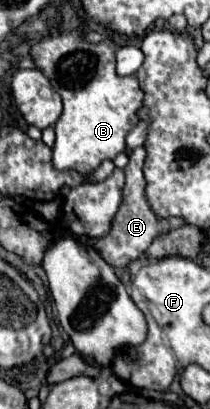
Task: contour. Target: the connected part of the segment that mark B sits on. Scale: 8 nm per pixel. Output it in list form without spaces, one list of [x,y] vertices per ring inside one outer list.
[[[81,29],[61,31],[57,37],[47,35],[31,47],[33,63],[63,99],[63,113],[55,123],[55,169],[75,169],[87,175],[105,159],[115,159],[125,151],[125,137],[139,123],[137,109],[141,107],[143,91],[135,75],[119,77],[115,73],[115,49],[113,41],[85,41]]]

